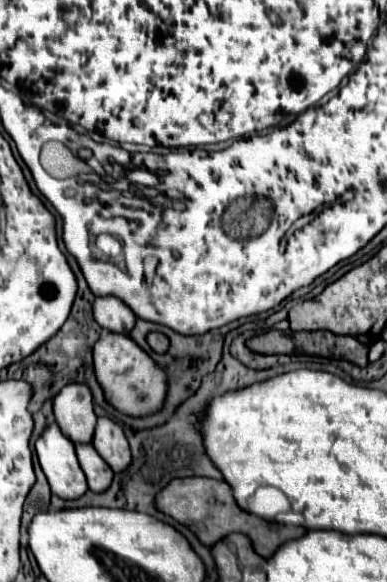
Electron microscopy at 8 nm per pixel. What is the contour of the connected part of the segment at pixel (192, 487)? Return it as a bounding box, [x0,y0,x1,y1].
[153,477,307,557]

